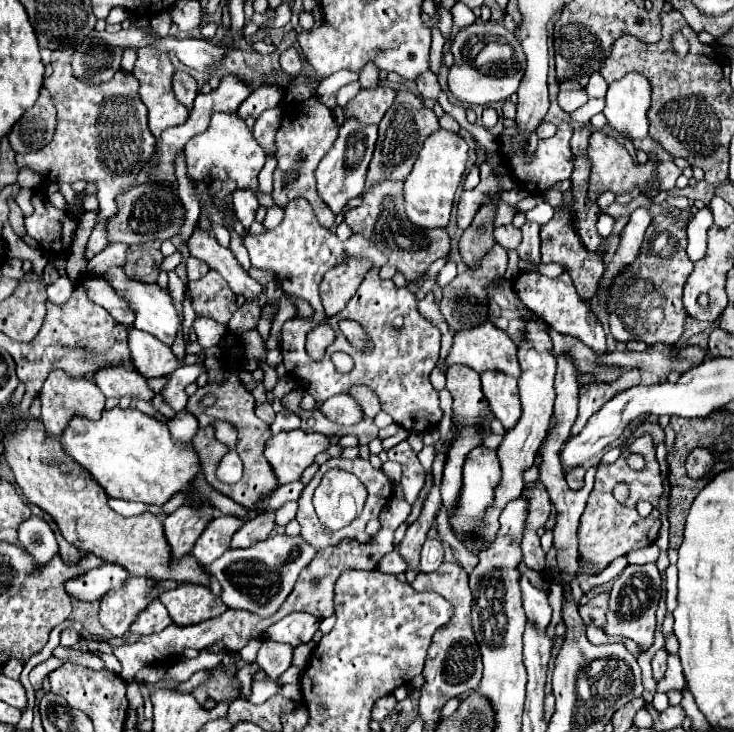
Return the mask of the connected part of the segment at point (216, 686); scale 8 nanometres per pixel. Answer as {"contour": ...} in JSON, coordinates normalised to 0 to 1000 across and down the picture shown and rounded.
{"contour":[[[298,911],[282,917],[287,919],[287,925],[277,933],[277,939],[263,941],[263,952],[268,955],[274,969],[279,969],[279,958],[290,958],[293,963],[296,960],[312,963],[315,958],[328,952],[328,933],[320,919],[309,919]]]}

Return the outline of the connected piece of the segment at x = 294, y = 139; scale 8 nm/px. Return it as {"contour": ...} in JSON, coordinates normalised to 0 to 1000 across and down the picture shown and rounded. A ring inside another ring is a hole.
{"contour":[[[432,133],[413,138],[402,152],[406,158],[396,160],[396,163],[402,163],[407,168],[383,168],[383,173],[377,179],[377,231],[372,236],[372,264],[369,266],[380,283],[388,283],[396,272],[405,272],[405,269],[418,272],[435,299],[435,307],[443,313],[451,313],[456,305],[456,296],[454,296],[454,291],[448,291],[448,286],[443,286],[443,280],[437,280],[437,272],[432,269],[426,236],[429,236],[437,214],[443,214],[443,209],[456,195],[462,173],[454,163],[451,149],[443,146],[437,138],[432,138]]]}

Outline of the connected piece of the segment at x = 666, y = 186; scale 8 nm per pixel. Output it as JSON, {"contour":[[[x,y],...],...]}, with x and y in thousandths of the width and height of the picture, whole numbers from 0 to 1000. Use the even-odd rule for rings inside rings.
{"contour":[[[917,220],[895,223],[895,239],[898,239],[898,258],[911,261],[920,255],[920,247],[928,239],[928,231]]]}

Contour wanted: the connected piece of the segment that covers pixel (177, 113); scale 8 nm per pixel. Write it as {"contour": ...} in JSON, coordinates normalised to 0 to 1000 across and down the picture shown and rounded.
{"contour":[[[206,61],[189,67],[187,86],[184,86],[184,105],[192,113],[189,130],[192,130],[192,138],[203,149],[203,176],[211,187],[217,187],[230,173],[241,173],[241,171],[252,168],[255,160],[257,160],[255,146],[249,141],[244,141],[238,127],[236,127],[233,102],[236,102],[236,89],[233,89],[233,83],[230,83],[230,78],[222,67],[214,67],[214,64],[206,64]]]}

